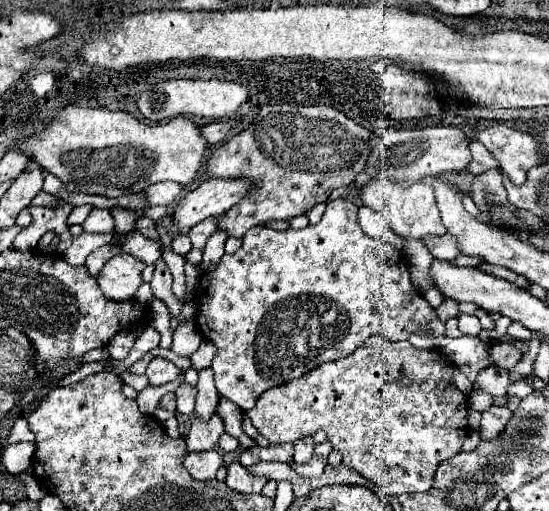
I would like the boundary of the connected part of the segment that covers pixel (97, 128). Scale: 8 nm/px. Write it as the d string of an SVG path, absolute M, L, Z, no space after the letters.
M72 105L56 113L56 117L52 117L44 129L40 129L36 135L32 135L26 141L20 141L16 147L22 149L24 153L30 153L32 159L44 171L56 175L64 183L64 187L68 181L78 179L80 183L78 191L104 195L104 197L120 197L124 193L136 193L158 181L174 181L180 185L198 181L204 175L202 167L206 161L206 151L210 149L208 141L200 133L200 125L186 117L172 119L164 125L146 125L124 111L82 109Z

